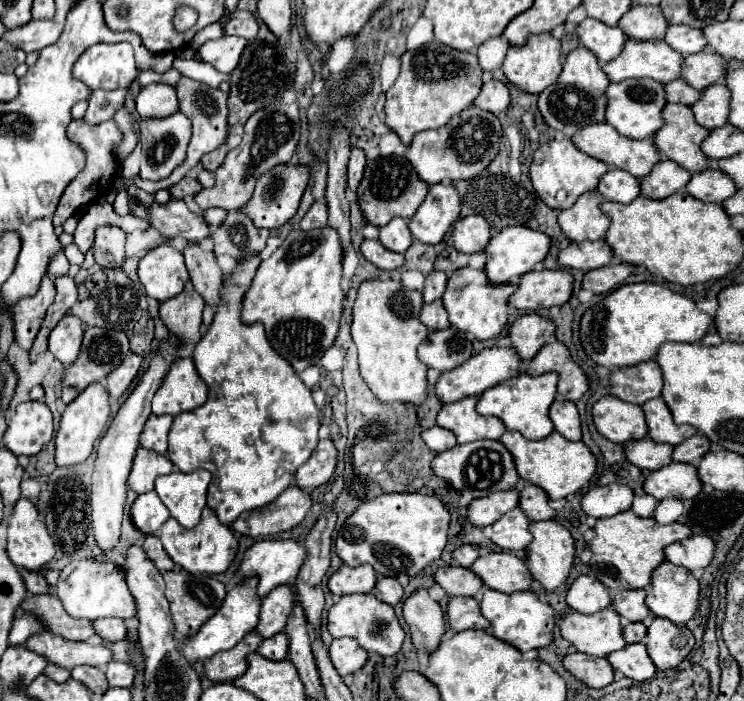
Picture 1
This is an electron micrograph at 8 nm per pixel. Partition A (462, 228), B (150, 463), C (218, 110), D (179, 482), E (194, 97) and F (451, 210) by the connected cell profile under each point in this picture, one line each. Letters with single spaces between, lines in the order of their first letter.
A
B
C E
D
F

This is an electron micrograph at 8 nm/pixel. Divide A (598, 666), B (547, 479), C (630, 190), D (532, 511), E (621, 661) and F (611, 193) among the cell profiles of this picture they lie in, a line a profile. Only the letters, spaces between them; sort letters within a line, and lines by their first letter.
A
B
C F
D
E

